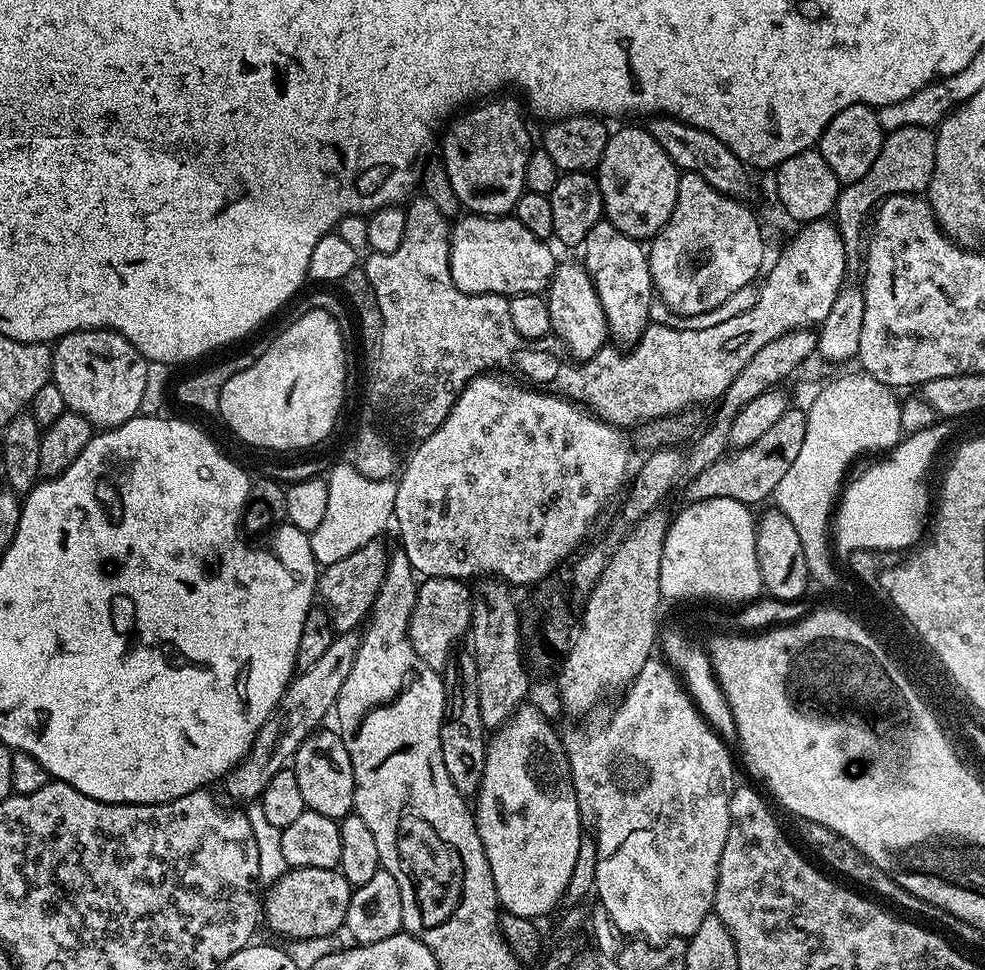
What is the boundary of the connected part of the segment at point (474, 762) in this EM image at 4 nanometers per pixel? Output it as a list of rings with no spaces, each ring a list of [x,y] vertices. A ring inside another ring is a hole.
[[[468,654],[458,660],[447,669],[444,676],[444,719],[440,721],[442,762],[446,762],[446,774],[450,774],[450,782],[454,782],[454,786],[464,797],[472,798],[482,782],[486,729],[482,722],[482,710],[478,710],[476,664]]]

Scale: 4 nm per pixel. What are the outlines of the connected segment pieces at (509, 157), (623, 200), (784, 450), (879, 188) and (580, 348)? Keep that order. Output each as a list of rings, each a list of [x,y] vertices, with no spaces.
[[[495,100],[469,107],[442,132],[442,163],[446,174],[450,174],[450,186],[454,186],[461,205],[477,216],[506,216],[515,209],[518,198],[526,190],[526,162],[534,151],[521,105],[512,100]]]
[[[647,127],[620,128],[617,132],[615,129],[609,135],[598,169],[604,216],[618,226],[622,234],[630,234],[630,238],[641,242],[651,241],[666,226],[670,214],[674,214],[681,175],[681,169]]]
[[[789,407],[786,414],[782,414],[756,442],[737,449],[734,453],[728,452],[703,472],[691,477],[686,488],[686,498],[689,501],[714,497],[734,498],[749,506],[756,506],[756,503],[764,499],[767,501],[802,447],[806,416],[807,413],[802,408]]]
[[[902,126],[898,130],[887,133],[882,142],[882,150],[878,150],[878,158],[874,158],[874,166],[870,166],[870,170],[866,170],[866,174],[862,174],[862,178],[858,178],[854,183],[843,185],[836,199],[834,223],[840,229],[844,243],[849,246],[855,245],[854,242],[860,236],[860,227],[863,226],[864,219],[866,219],[866,224],[870,213],[879,205],[881,200],[885,200],[888,196],[897,196],[898,194],[914,196],[927,193],[932,187],[935,161],[936,132],[933,129],[923,128],[922,126]]]
[[[557,263],[552,280],[546,289],[546,299],[550,310],[550,326],[554,336],[568,347],[573,361],[589,360],[598,354],[610,340],[606,314],[602,314],[602,302],[594,290],[594,282],[583,263]]]

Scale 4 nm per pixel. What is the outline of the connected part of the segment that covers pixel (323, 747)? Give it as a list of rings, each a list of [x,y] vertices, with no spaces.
[[[317,730],[304,739],[290,767],[296,771],[305,809],[339,822],[354,808],[354,766],[350,766],[350,754],[346,754],[339,731],[324,731]]]

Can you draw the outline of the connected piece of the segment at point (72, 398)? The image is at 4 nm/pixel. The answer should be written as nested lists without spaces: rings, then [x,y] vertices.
[[[91,328],[55,341],[51,383],[58,386],[67,411],[82,414],[97,429],[107,430],[133,420],[139,413],[148,366],[149,361],[120,332]]]

